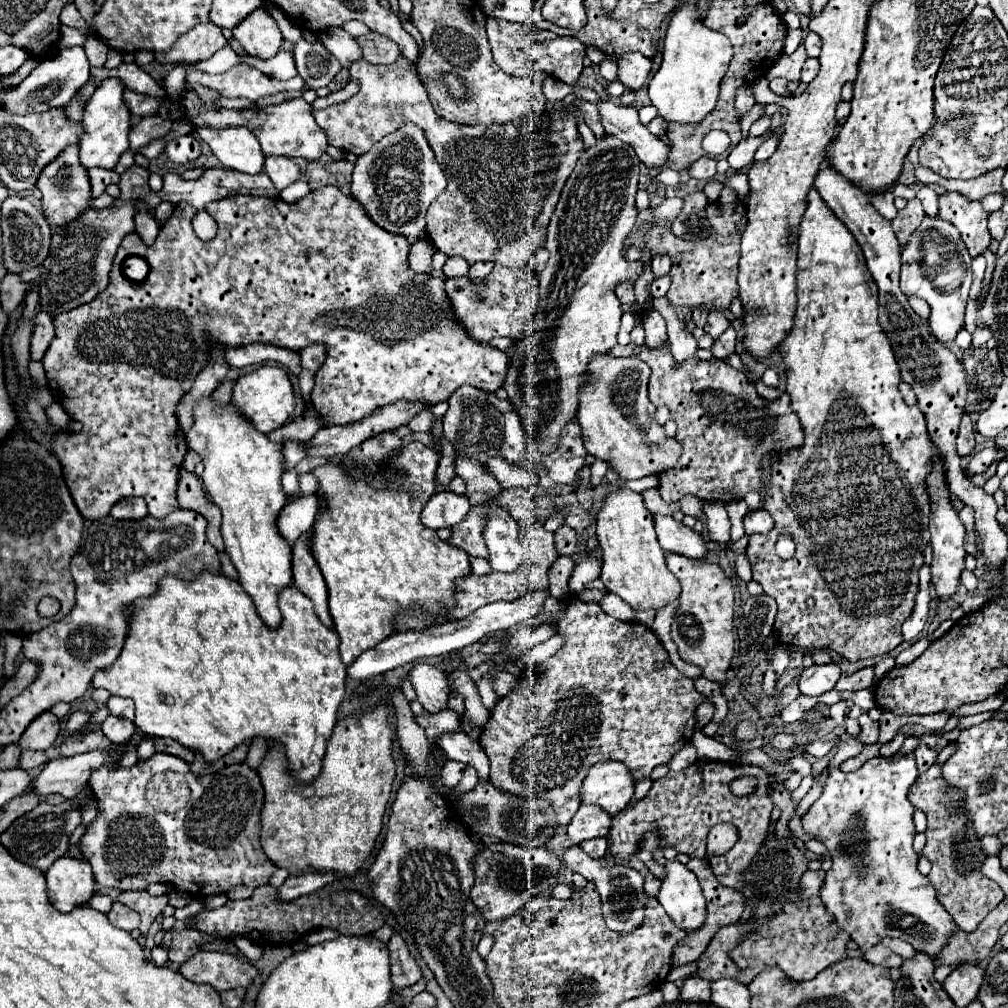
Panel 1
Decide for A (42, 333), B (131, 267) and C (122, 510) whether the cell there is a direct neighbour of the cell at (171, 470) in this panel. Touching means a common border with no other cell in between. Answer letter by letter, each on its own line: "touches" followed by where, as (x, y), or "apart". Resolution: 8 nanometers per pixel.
A: touches (52, 339)
B: touches (129, 278)
C: touches (129, 496)

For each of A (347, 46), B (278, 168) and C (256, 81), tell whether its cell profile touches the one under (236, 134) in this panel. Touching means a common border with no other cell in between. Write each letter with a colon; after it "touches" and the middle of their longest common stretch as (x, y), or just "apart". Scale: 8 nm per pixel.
A: apart
B: touches (263, 163)
C: apart

